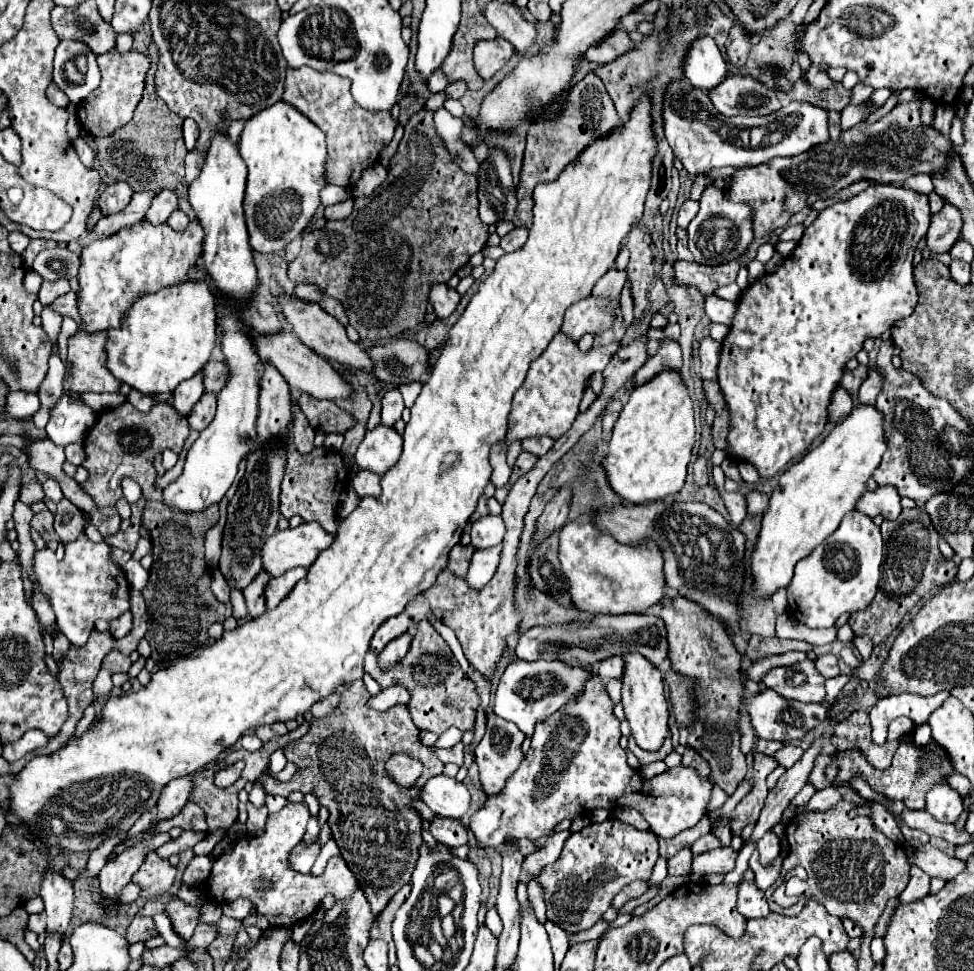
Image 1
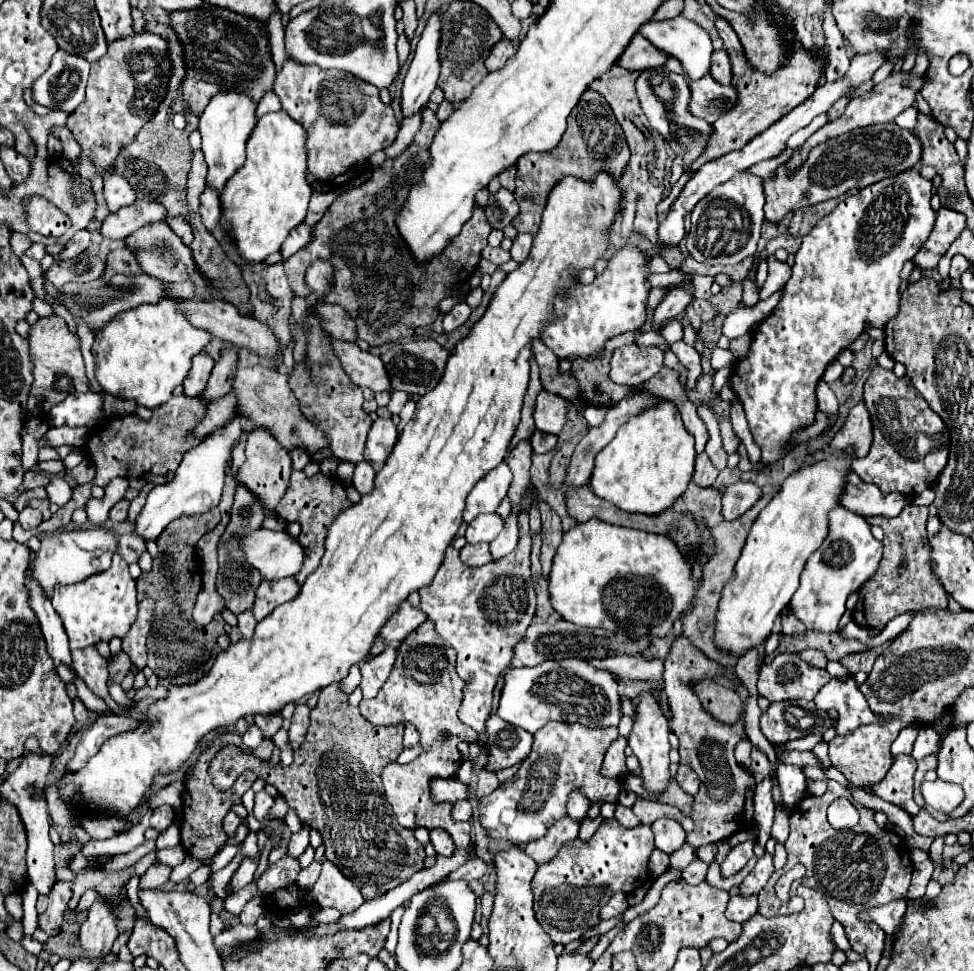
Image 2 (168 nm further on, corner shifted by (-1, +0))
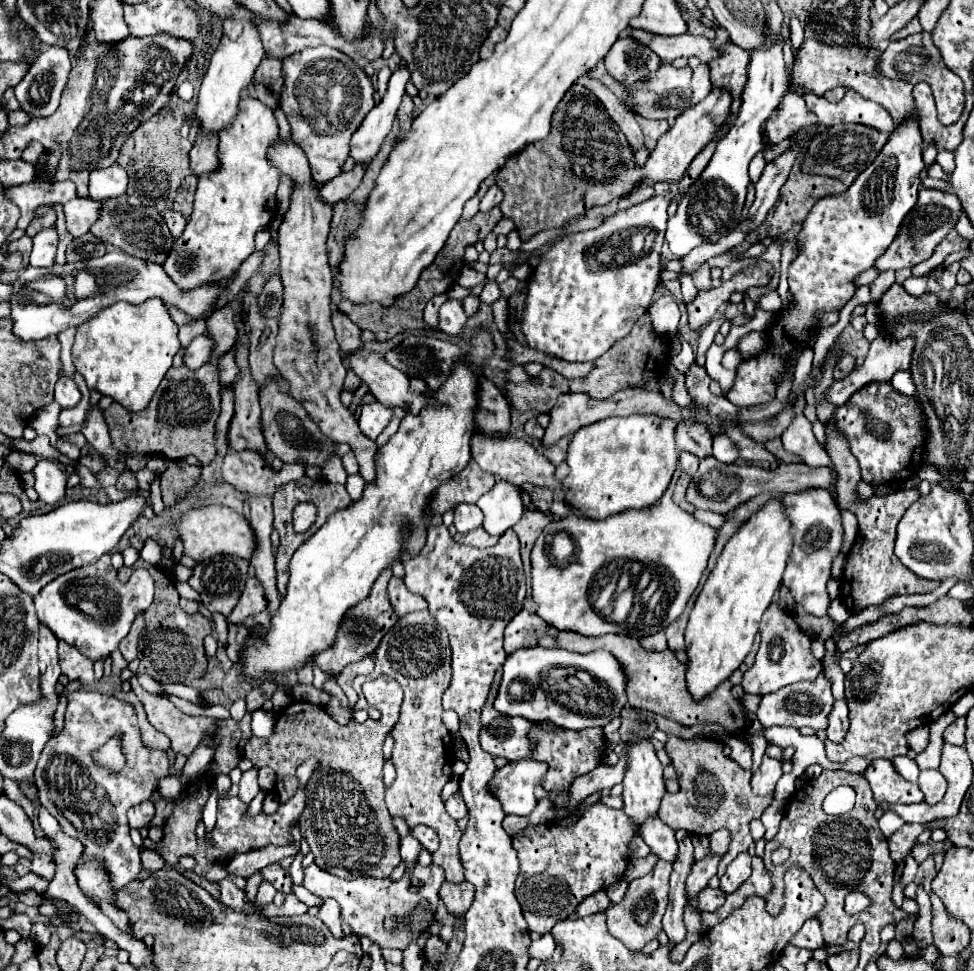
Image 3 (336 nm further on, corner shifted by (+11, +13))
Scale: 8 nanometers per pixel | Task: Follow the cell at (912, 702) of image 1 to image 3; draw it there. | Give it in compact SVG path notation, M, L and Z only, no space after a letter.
M842 698L834 702L832 712L828 714L826 734L828 734L828 740L840 742L846 736L846 732L848 732L848 702Z

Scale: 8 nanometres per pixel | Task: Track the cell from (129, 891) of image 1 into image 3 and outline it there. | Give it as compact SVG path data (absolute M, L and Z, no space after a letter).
M144 850L144 852L142 852L142 868L156 872L156 870L164 868L164 858L162 858L158 852Z

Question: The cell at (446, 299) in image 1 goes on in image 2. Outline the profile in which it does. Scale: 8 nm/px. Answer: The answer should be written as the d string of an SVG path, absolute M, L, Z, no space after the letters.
M458 303L446 317L444 317L444 331L452 333L454 329L458 329L460 325L464 325L470 319L472 309L466 303Z

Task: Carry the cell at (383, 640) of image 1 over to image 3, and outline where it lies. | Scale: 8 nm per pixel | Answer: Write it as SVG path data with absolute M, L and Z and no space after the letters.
M400 578L390 580L388 598L390 598L390 604L392 604L392 608L398 616L404 616L408 612L426 608L426 600L422 596L416 596L416 594L408 592L408 588L404 586L404 582Z

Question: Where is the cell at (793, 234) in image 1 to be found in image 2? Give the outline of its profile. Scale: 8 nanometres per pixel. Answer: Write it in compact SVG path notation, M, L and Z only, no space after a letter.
M774 255L766 259L768 264L767 279L760 291L760 300L765 300L770 295L784 287L791 277L791 267L786 262L779 261Z

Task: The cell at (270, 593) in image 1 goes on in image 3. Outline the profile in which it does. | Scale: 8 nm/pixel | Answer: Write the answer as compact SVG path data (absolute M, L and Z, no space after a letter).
M250 576L246 582L246 588L234 606L232 614L228 616L236 624L248 626L248 630L254 628L268 628L270 612L268 612L268 600L264 596L262 584L256 580L256 576Z

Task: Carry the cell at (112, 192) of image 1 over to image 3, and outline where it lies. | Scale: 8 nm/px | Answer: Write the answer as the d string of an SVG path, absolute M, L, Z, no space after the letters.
M112 164L110 168L102 168L92 172L90 176L90 198L92 200L108 200L122 196L128 186L128 176L124 168Z

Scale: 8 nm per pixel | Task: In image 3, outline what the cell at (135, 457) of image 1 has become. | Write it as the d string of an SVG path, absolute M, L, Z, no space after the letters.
M204 364L198 370L188 368L170 368L166 378L160 382L148 408L140 412L128 412L120 404L112 404L104 410L104 418L110 428L112 446L120 454L162 454L172 460L184 456L196 456L202 466L208 466L214 456L214 424L220 414L220 382L218 366Z

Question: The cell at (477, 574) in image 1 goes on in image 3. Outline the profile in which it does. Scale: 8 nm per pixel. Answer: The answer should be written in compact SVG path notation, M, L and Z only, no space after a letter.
M496 482L494 488L480 496L476 504L484 512L484 530L498 538L520 520L524 510L520 488L508 482Z

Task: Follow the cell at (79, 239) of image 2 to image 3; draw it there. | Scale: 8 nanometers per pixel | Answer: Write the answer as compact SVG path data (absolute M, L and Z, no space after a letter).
M44 228L34 236L34 248L30 254L30 266L50 268L56 258L56 246L58 246L58 230L56 228Z

